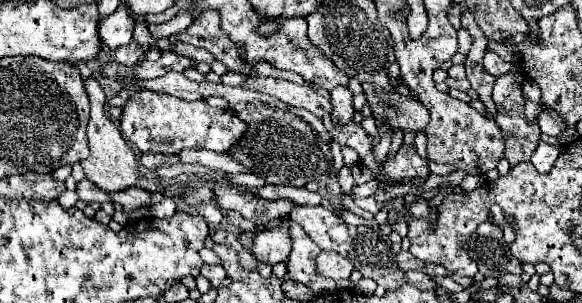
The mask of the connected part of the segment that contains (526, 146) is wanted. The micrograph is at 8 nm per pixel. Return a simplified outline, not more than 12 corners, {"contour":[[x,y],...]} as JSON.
{"contour":[[520,68],[496,78],[496,124],[506,138],[504,158],[530,162],[538,126],[524,116]]}

